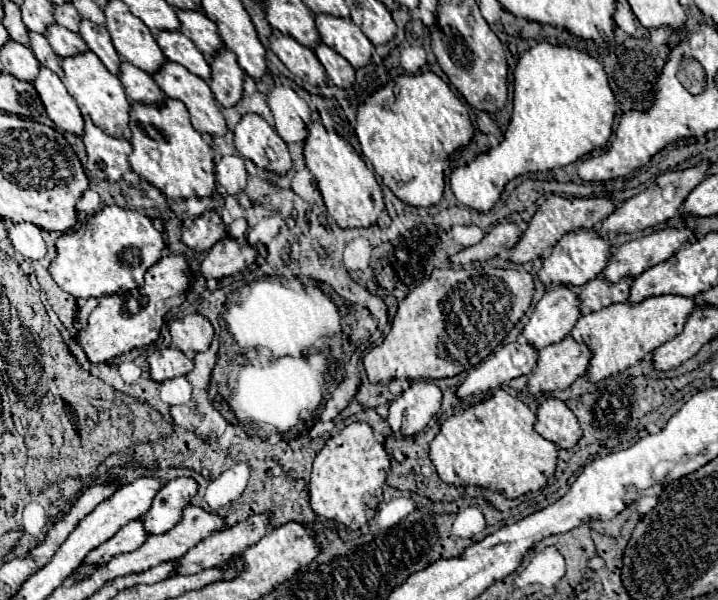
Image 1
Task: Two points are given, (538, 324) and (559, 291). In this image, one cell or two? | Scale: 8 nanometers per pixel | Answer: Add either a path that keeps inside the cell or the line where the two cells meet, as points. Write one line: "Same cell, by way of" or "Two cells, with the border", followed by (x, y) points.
Same cell, by way of (541, 325), (545, 308)

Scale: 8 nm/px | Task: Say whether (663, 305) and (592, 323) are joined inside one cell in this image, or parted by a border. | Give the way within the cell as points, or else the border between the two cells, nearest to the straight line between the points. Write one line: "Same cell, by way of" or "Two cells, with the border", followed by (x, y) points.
Same cell, by way of (627, 316)

